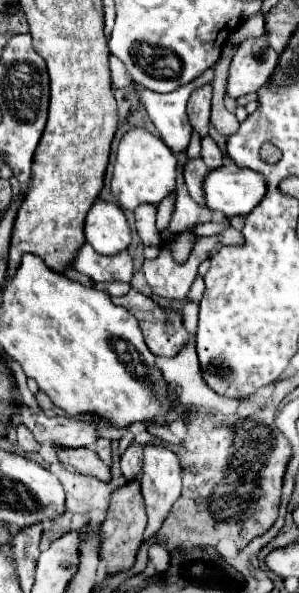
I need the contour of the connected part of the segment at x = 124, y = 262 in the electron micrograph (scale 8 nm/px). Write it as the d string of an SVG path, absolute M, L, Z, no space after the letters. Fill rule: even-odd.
M85 243L77 257L73 267L81 273L87 275L89 279L97 281L131 281L133 277L133 259L129 257L127 251L115 255L115 257L103 257L91 249L89 243Z

